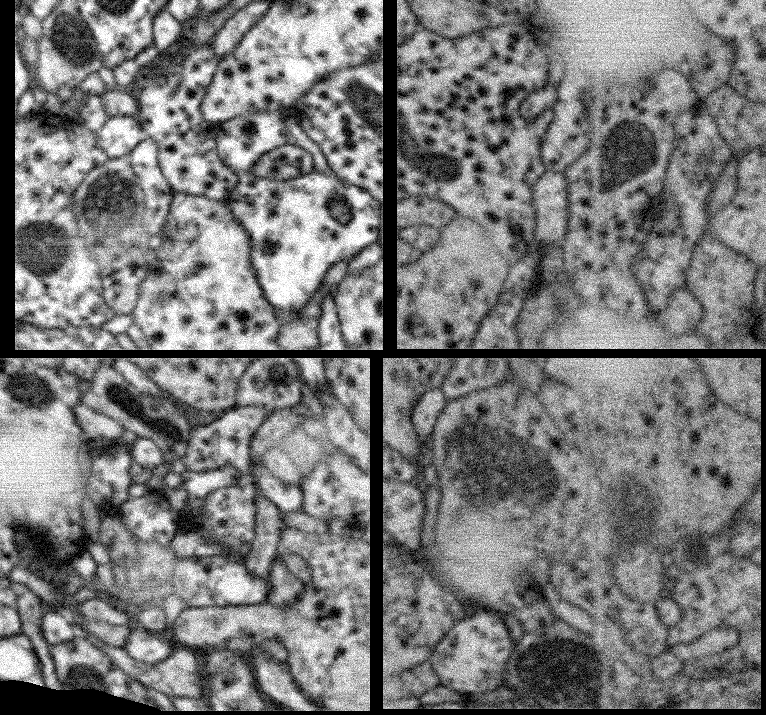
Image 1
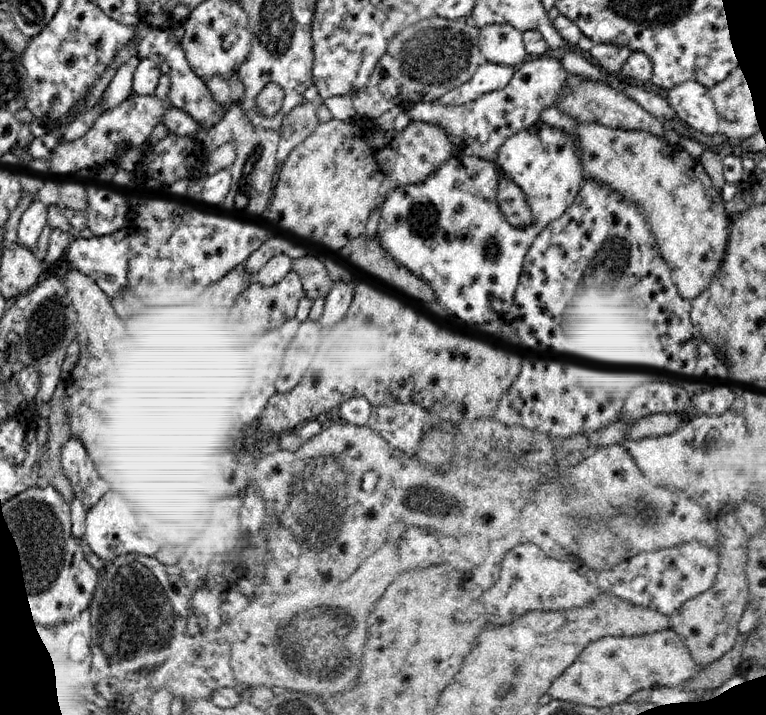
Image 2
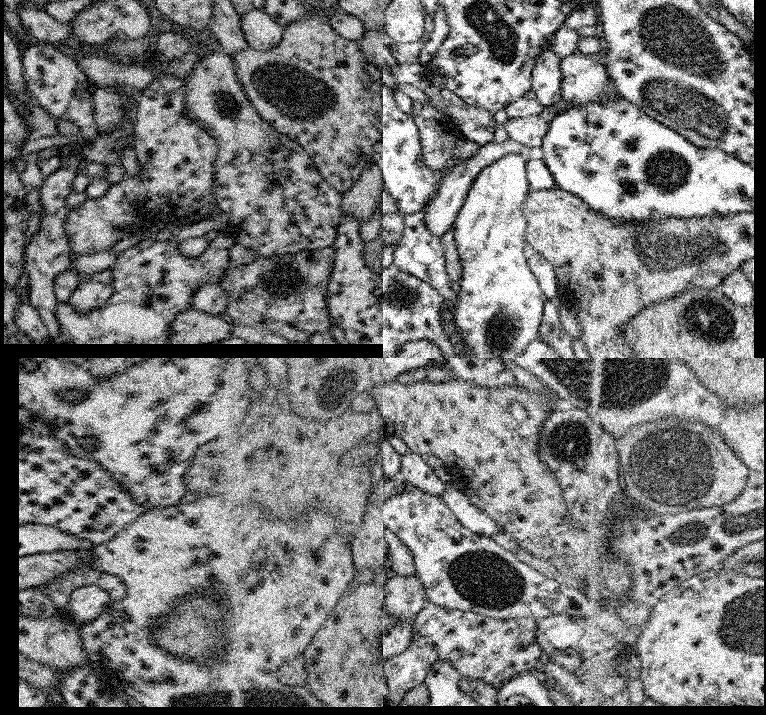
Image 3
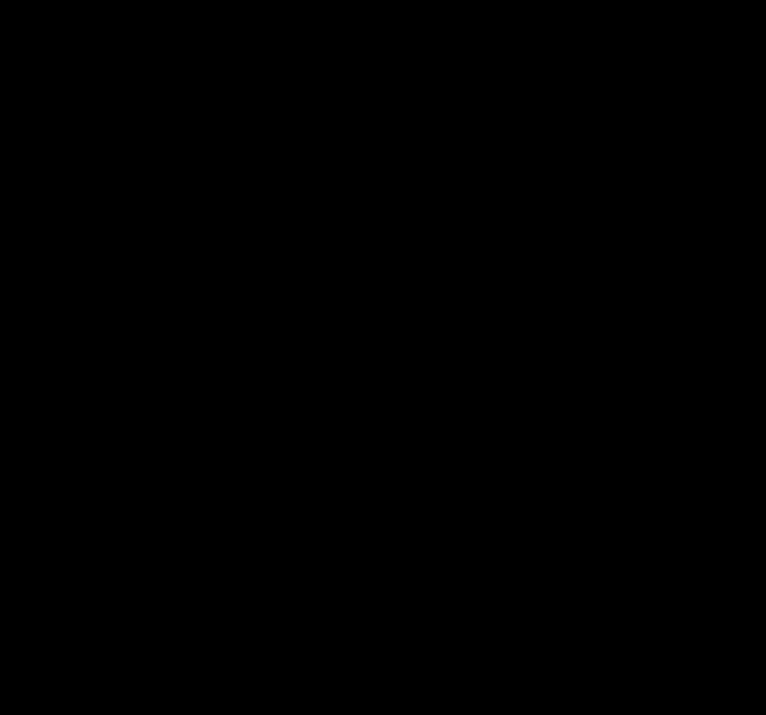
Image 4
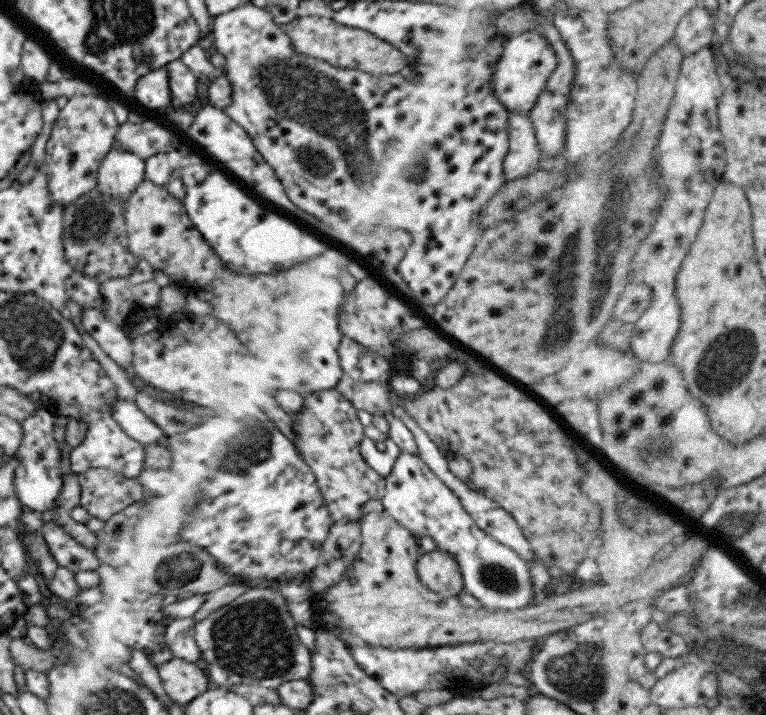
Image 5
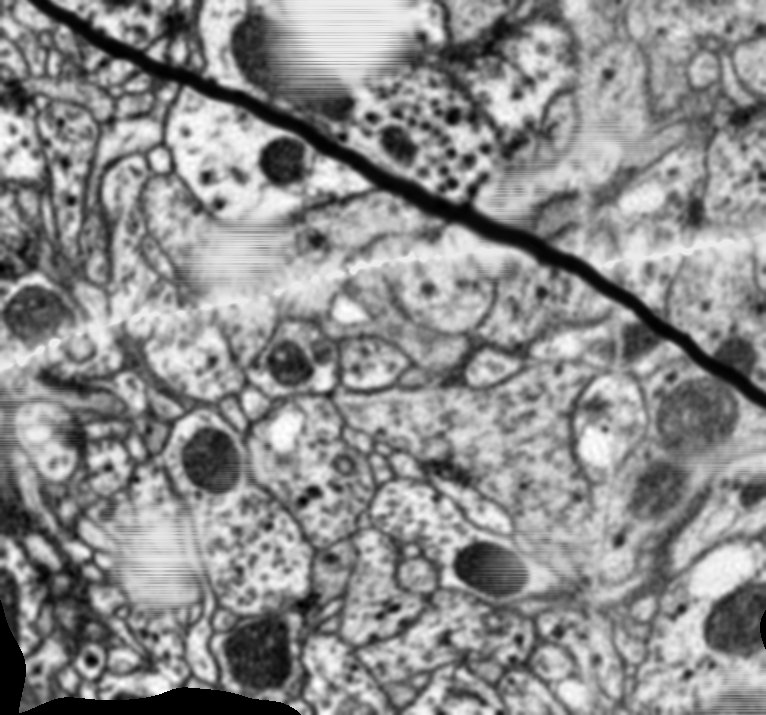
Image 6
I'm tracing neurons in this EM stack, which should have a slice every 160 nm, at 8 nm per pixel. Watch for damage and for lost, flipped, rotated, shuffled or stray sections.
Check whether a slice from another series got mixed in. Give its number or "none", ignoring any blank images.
none

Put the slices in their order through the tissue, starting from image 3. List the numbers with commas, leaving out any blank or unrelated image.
3, 6, 5, 2, 1

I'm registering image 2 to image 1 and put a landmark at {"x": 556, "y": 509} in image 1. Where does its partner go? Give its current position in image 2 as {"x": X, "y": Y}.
{"x": 294, "y": 570}

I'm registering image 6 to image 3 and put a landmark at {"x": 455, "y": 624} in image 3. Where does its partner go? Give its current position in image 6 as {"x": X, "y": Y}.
{"x": 461, "y": 610}

